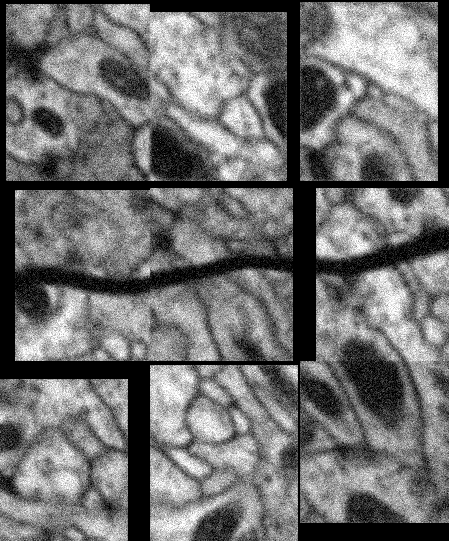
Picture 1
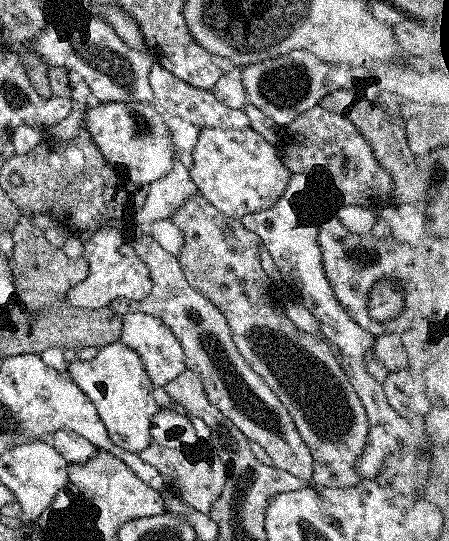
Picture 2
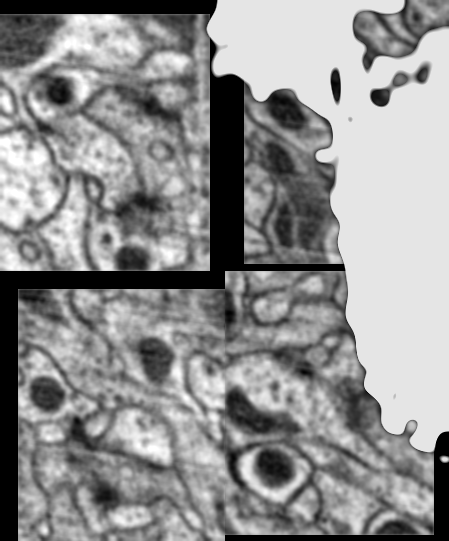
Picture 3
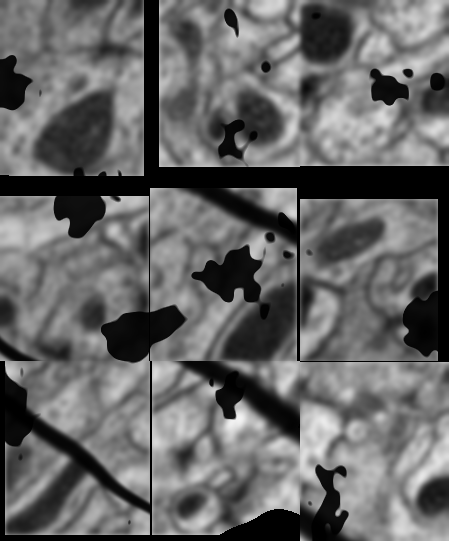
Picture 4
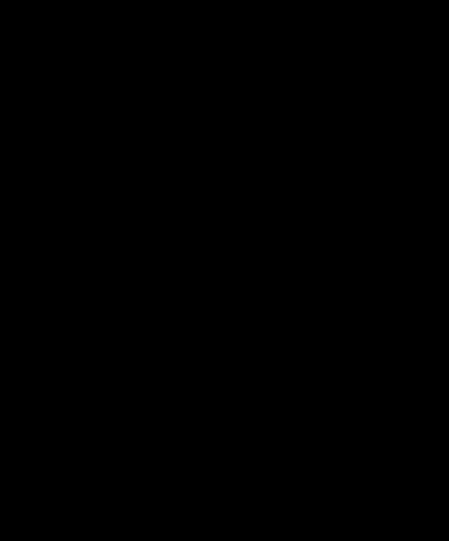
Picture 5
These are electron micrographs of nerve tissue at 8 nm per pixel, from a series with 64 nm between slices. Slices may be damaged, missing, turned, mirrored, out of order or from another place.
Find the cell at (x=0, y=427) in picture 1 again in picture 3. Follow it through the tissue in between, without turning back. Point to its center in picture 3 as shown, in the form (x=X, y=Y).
(x=263, y=397)

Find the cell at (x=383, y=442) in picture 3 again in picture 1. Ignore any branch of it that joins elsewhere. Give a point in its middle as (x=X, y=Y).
(x=240, y=454)

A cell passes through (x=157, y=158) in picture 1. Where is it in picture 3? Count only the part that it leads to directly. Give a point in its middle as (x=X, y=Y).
(x=136, y=433)

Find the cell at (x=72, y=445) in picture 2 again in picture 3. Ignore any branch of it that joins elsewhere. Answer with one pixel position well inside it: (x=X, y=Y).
(x=406, y=494)

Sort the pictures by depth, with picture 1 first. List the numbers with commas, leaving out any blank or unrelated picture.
1, 4, 2, 3

